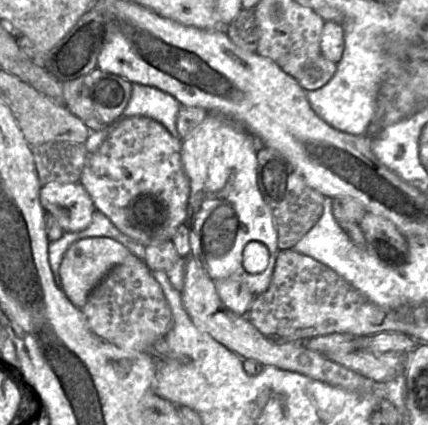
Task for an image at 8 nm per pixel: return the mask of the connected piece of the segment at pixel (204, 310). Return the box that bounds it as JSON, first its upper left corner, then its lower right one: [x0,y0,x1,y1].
[181,257,386,405]

